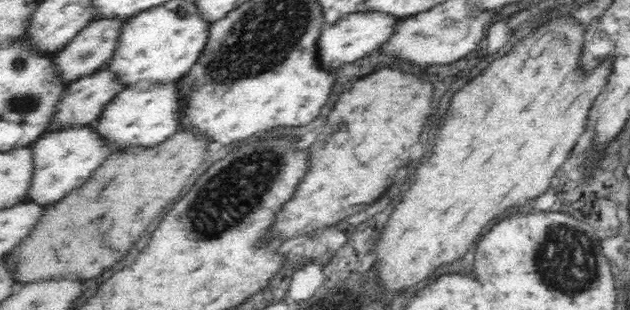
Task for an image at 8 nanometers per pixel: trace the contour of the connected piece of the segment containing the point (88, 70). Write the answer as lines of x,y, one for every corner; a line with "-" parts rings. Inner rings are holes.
102,17
102,19
91,20
91,23
77,37
70,40
62,51
56,55
57,65
61,67
64,82
73,82
80,76
94,73
99,68
103,68
110,62
118,49
121,36
129,19
117,19
117,17

